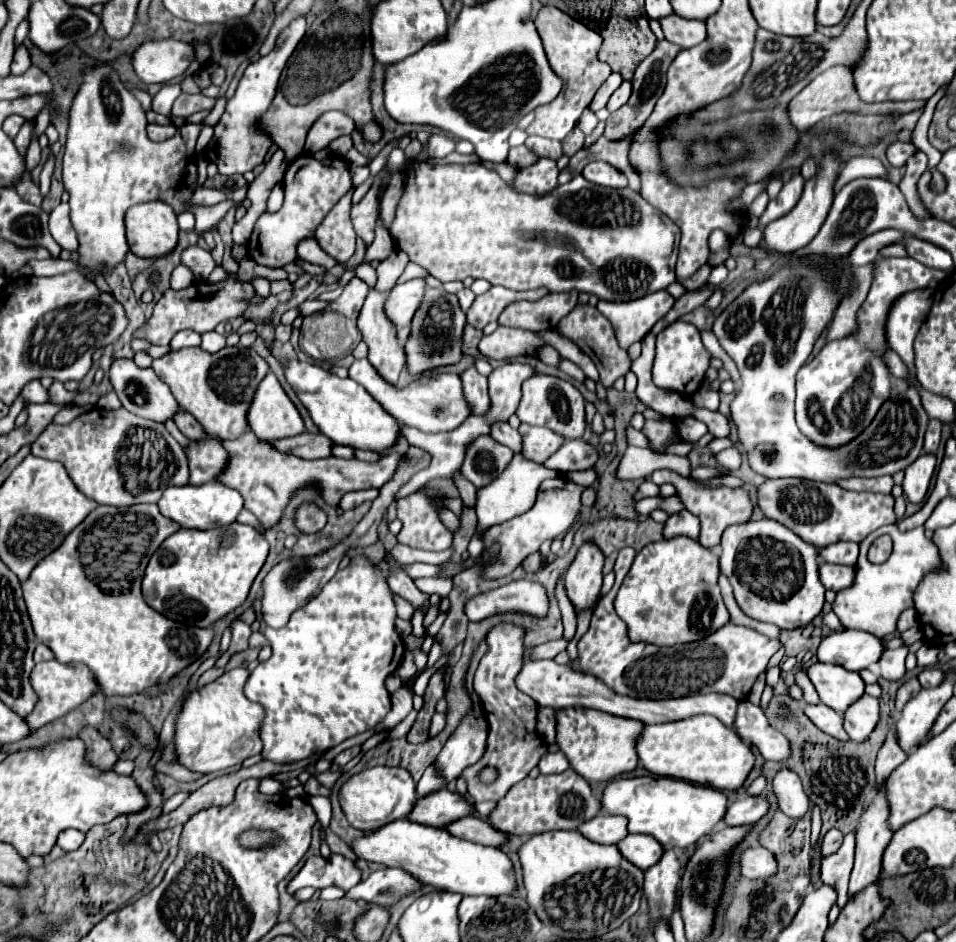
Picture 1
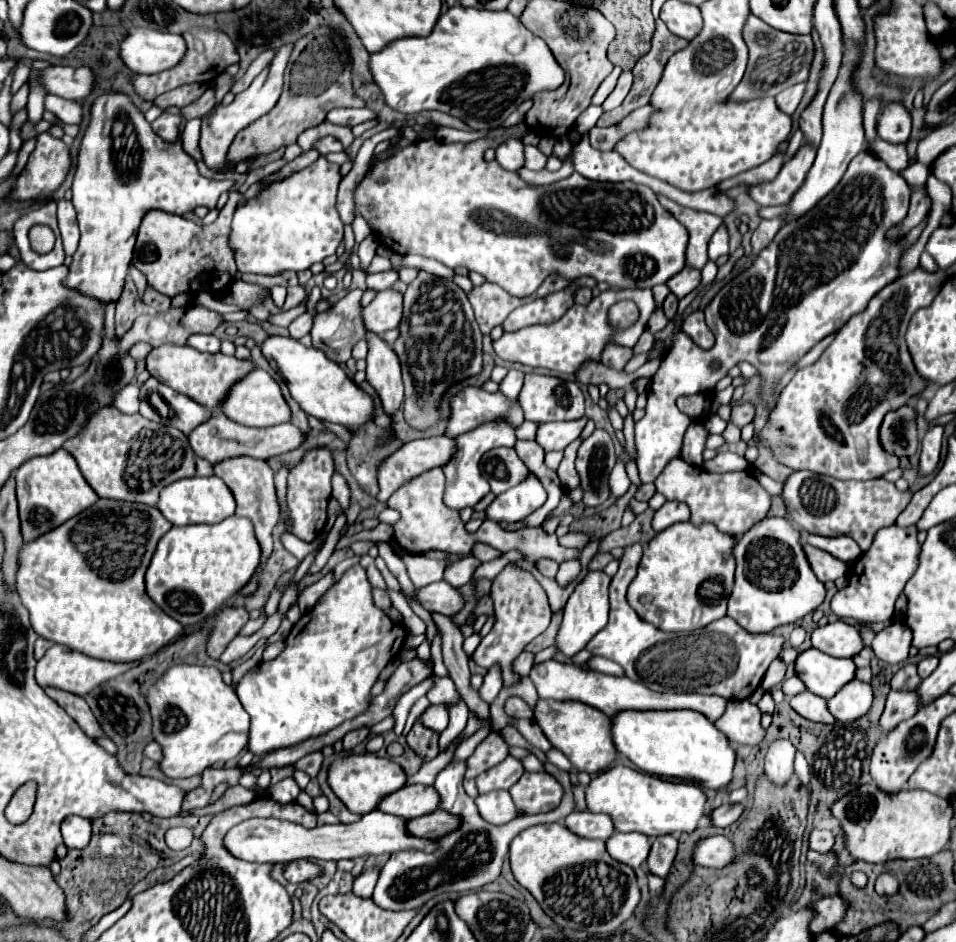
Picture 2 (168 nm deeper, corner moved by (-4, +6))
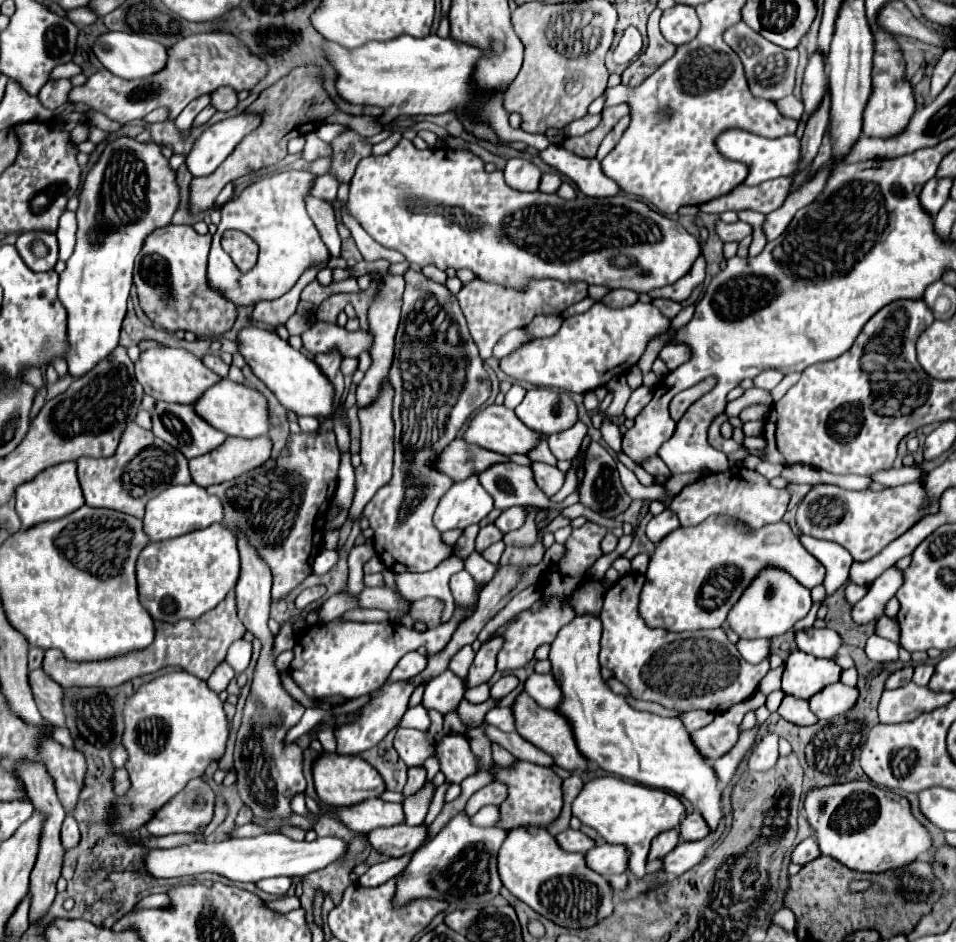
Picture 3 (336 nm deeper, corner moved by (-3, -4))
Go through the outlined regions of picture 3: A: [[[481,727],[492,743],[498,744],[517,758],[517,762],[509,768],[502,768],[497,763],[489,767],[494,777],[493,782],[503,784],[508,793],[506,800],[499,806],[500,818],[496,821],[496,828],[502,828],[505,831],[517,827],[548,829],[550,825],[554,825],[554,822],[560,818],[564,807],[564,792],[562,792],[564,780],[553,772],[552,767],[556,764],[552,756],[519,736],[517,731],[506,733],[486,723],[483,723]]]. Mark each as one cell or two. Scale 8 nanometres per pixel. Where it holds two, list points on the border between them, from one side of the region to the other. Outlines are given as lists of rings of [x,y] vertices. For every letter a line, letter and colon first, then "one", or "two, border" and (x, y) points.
A: two, border (517, 760), (531, 761), (551, 768)

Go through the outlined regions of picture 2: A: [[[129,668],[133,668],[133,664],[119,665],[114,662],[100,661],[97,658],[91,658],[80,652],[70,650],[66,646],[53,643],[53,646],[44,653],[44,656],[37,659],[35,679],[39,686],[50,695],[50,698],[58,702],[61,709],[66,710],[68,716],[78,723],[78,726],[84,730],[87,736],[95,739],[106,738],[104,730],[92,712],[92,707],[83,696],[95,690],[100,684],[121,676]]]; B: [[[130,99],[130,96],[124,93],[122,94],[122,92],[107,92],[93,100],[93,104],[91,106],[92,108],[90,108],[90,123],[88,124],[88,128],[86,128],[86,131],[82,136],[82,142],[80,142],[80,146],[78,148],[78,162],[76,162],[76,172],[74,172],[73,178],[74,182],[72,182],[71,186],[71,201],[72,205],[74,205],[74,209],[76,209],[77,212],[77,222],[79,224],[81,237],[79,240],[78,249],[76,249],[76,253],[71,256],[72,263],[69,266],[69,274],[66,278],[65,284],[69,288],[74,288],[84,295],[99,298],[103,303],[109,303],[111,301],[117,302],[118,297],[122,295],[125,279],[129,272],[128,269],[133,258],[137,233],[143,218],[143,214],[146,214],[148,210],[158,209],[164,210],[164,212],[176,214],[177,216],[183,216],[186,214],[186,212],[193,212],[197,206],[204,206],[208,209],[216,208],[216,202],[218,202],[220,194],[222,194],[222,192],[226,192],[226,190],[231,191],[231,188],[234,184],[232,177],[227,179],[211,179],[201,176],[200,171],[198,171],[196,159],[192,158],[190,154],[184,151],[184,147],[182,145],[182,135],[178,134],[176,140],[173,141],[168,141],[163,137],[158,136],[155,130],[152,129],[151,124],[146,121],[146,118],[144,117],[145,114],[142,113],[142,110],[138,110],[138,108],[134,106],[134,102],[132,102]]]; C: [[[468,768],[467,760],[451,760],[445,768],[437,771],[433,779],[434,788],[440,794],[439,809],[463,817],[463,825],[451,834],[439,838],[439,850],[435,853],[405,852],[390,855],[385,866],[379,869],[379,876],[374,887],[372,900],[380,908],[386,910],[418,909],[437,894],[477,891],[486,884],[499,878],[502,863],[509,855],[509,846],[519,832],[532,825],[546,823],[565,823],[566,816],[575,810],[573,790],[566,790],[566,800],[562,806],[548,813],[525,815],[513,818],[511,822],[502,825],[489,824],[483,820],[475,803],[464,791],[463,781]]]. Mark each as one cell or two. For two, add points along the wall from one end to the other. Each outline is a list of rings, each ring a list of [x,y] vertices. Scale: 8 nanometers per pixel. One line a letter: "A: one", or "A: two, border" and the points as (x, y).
A: two, border (44, 688), (55, 687), (82, 697)
B: one
C: one

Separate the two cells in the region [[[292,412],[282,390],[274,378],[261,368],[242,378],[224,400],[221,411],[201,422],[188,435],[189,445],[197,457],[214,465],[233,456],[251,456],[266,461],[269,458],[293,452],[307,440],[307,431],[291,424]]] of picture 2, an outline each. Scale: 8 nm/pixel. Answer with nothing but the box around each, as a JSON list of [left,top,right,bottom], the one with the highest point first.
[[221,368,292,428],[188,411,307,465]]

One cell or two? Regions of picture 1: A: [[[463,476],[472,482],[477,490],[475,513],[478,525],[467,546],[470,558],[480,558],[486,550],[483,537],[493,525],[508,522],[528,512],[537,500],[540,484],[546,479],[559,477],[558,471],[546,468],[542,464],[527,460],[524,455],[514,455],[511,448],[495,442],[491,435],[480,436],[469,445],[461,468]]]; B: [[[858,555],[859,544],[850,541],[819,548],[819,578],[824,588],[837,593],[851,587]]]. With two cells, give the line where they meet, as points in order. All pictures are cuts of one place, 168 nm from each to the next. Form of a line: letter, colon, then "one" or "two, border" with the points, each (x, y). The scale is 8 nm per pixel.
A: two, border (515, 455), (490, 483), (478, 489)
B: two, border (820, 562), (823, 560), (854, 567)

